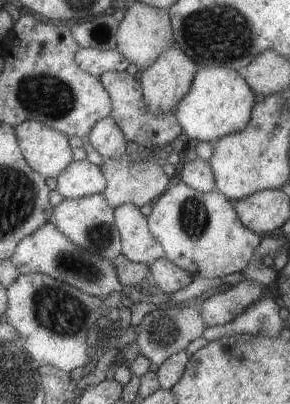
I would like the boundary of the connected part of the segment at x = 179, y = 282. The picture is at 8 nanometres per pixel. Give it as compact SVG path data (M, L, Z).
M166 258L156 259L149 266L150 280L153 284L164 292L176 292L180 288L186 288L192 282L193 276L183 268L178 268Z

